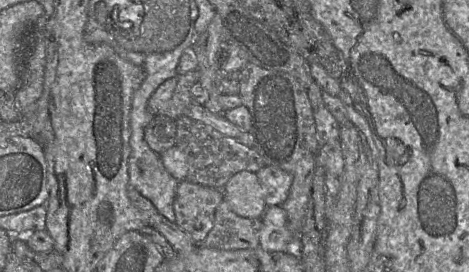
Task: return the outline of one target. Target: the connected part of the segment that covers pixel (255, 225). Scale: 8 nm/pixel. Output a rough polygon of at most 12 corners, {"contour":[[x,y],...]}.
{"contour":[[223,200],[203,245],[260,246],[262,219],[235,214]]}

